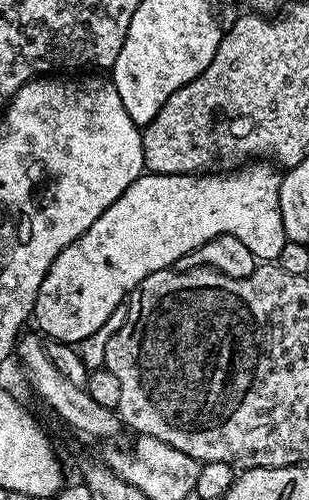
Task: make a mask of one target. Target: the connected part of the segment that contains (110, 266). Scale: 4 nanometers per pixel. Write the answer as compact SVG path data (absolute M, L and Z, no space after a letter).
M239 169L234 173L224 174L227 175L224 179L219 175L215 175L216 173L200 173L198 175L153 175L144 173L140 175L138 179L133 181L133 185L129 185L129 189L125 189L125 193L121 193L121 197L117 201L113 201L113 205L109 205L109 209L105 209L105 213L101 213L101 217L97 217L97 221L93 221L93 225L89 225L89 229L80 239L69 244L55 258L53 265L49 269L49 273L45 273L45 281L41 281L41 285L39 286L35 310L33 312L33 323L36 323L40 327L38 330L47 339L56 339L59 343L79 345L83 339L95 333L97 329L101 329L105 321L109 319L109 315L118 306L125 303L125 300L131 294L131 290L141 281L145 281L145 277L149 277L149 273L157 273L158 271L174 268L176 261L182 255L189 253L193 249L197 249L201 245L205 245L210 239L218 235L232 235L233 237L237 237L237 241L245 241L245 246L249 248L249 253L253 253L256 260L278 260L281 249L287 244L288 240L282 229L281 213L278 212L276 200L273 198L273 179L271 183L271 175L267 171L251 172L247 170Z

